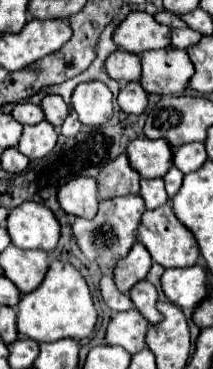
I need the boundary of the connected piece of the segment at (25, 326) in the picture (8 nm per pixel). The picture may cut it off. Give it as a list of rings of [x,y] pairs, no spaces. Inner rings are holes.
[[[54,260],[44,282],[30,294],[24,294],[18,304],[17,330],[36,342],[54,342],[62,338],[88,338],[96,326],[96,308],[90,296],[86,278],[68,262]]]

